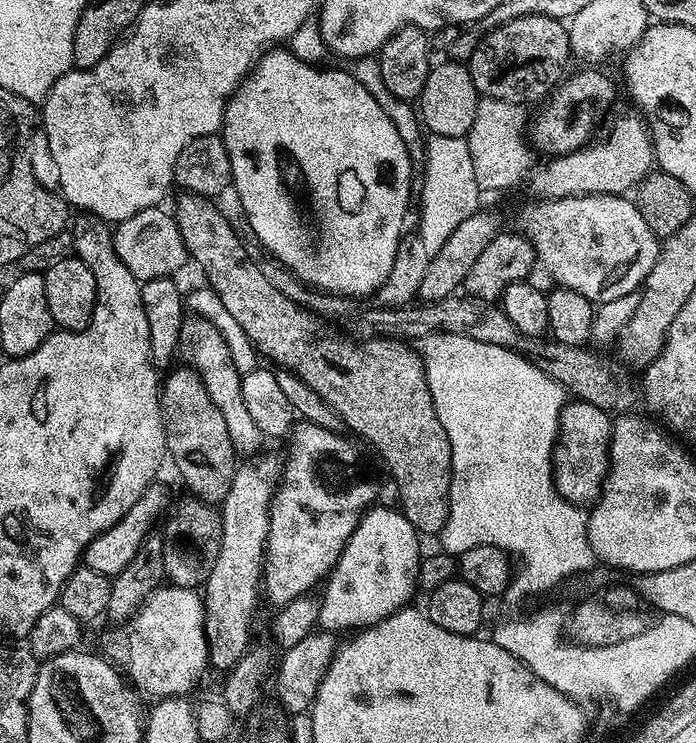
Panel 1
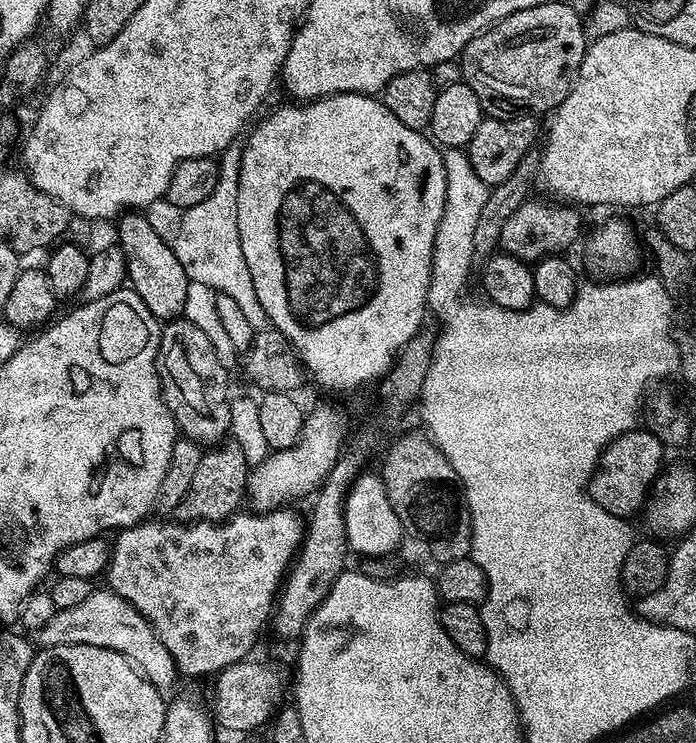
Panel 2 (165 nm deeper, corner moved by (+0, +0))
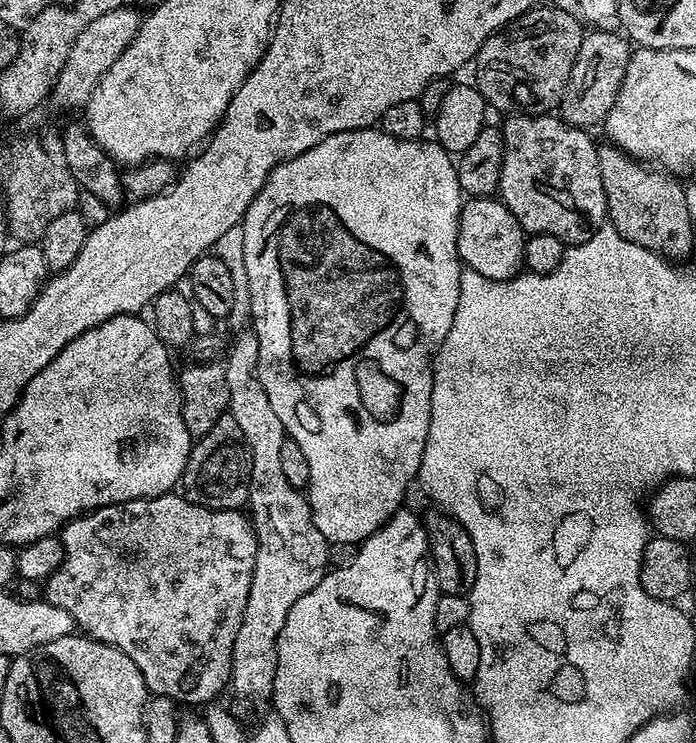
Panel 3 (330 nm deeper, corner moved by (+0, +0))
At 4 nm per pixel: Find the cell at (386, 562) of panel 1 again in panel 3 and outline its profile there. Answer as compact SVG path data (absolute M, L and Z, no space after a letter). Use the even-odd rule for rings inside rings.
M379 127L359 128L349 132L339 132L333 136L326 137L314 147L302 154L283 160L272 173L268 175L268 181L262 186L262 190L250 202L250 206L244 211L242 227L245 234L245 266L246 279L249 282L250 306L252 307L251 323L258 338L258 362L256 363L256 377L260 380L262 390L266 390L266 398L270 398L270 406L274 406L274 414L282 422L287 439L298 442L302 454L306 454L306 462L310 466L310 482L306 489L308 504L312 507L314 526L322 530L329 545L333 544L355 544L359 545L370 534L374 534L387 520L401 507L404 495L408 492L412 480L417 479L422 462L422 454L428 437L430 426L430 394L432 393L432 362L440 344L450 334L450 322L454 322L454 310L458 310L458 290L460 289L460 274L462 265L456 239L458 238L458 222L460 221L460 209L462 207L462 193L458 174L456 173L456 160L453 153L448 152L441 144L433 142L428 138L419 140L399 140L390 134L386 134Z

